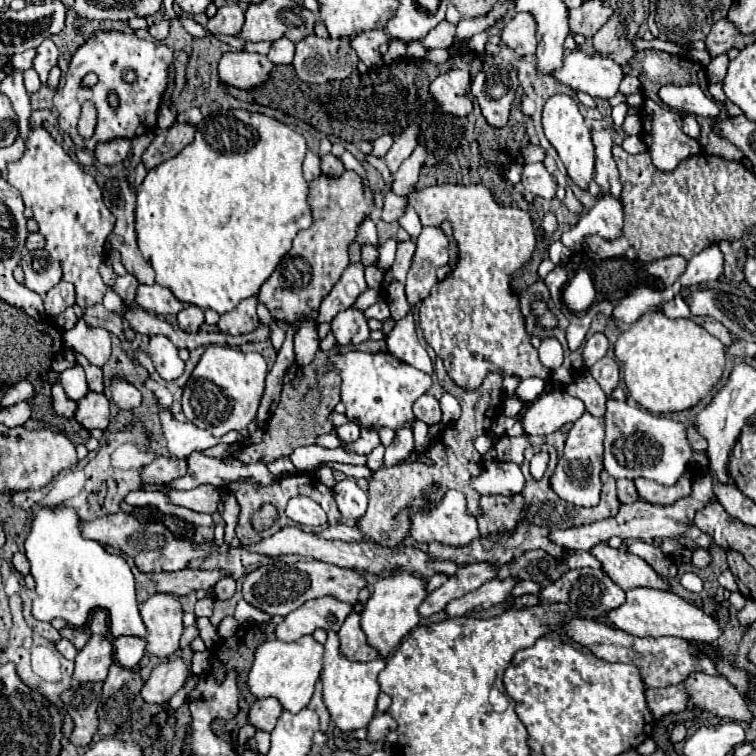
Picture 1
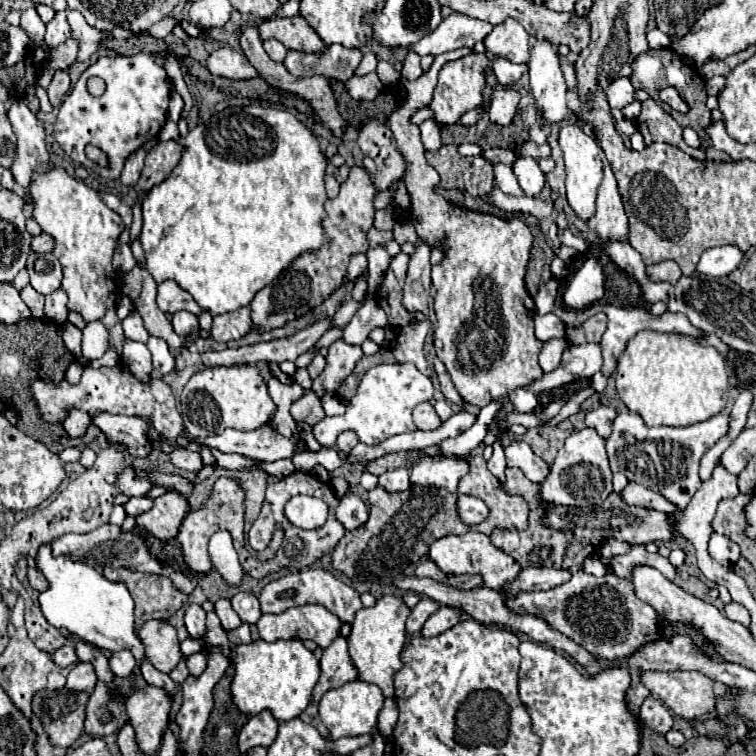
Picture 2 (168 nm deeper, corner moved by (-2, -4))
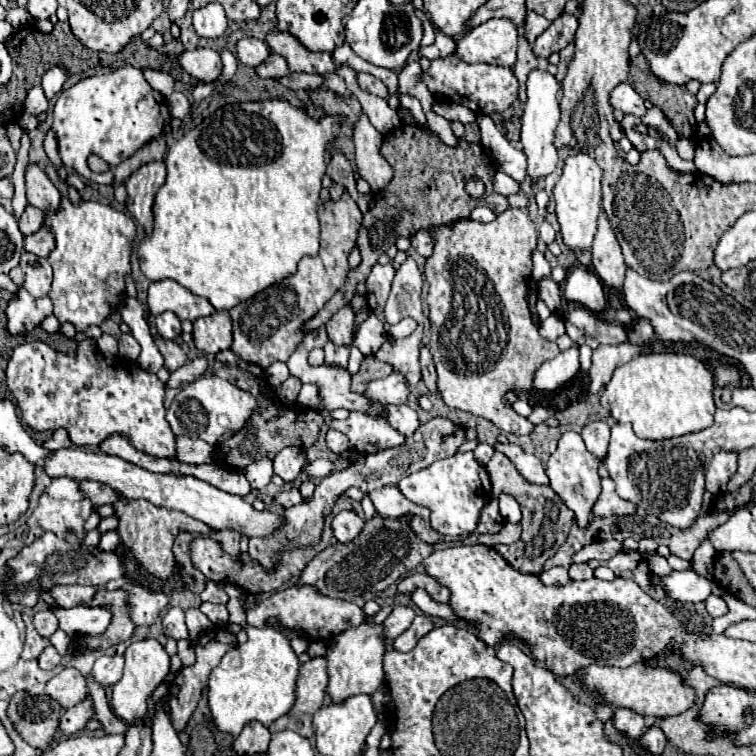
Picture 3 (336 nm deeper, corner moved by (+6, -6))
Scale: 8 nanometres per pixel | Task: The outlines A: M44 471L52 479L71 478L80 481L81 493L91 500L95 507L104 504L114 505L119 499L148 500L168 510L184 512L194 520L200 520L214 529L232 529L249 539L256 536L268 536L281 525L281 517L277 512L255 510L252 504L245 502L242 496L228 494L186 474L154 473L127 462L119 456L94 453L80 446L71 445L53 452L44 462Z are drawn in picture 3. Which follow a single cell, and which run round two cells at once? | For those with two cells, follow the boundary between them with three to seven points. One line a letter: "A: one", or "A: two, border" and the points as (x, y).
A: two, border (80, 481), (85, 479), (102, 481), (116, 489), (123, 497)

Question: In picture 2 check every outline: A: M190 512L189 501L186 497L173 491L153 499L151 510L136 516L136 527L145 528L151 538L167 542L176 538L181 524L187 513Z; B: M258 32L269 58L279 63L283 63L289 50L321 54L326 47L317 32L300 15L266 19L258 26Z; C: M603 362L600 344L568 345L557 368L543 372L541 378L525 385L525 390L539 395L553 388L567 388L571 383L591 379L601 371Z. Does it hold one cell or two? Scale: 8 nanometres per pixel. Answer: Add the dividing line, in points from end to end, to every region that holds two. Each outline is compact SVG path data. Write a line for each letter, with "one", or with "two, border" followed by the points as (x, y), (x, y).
A: one
B: two, border (263, 40), (276, 39), (287, 50)
C: one

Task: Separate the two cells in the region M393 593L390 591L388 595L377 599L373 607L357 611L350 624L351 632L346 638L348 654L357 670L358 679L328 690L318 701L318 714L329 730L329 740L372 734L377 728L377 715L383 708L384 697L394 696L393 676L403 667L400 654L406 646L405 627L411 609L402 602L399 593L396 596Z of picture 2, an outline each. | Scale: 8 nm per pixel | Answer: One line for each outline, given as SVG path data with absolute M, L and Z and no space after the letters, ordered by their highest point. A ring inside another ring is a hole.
M390 591L388 595L377 599L373 607L364 607L357 611L353 623L350 624L351 632L346 638L348 654L357 670L358 680L376 684L386 698L394 696L393 676L403 667L400 654L406 646L406 620L411 612L406 603L402 602L400 594L393 596L393 593L395 592Z
M358 679L344 683L344 686L328 690L321 697L321 701L318 701L318 714L321 717L321 722L329 730L329 740L372 734L372 731L377 728L377 715L383 708L383 701L384 694L376 684L362 682Z

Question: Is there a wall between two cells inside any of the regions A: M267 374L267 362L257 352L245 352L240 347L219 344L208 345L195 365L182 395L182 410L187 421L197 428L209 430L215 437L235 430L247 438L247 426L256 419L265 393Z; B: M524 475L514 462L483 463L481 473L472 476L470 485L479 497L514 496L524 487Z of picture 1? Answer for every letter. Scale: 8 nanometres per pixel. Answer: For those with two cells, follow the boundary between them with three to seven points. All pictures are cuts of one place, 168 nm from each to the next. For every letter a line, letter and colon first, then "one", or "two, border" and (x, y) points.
A: one
B: one

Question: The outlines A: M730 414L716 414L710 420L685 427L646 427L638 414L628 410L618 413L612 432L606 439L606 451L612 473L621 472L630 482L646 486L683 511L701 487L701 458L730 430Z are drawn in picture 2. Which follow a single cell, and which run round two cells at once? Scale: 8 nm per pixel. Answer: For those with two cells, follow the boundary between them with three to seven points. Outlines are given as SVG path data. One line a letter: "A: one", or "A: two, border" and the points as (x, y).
A: one

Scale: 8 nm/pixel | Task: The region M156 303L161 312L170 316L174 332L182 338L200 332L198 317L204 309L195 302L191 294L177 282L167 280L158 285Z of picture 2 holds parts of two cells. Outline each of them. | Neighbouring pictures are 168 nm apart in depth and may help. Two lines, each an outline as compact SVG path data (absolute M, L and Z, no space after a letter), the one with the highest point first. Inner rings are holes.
M167 280L158 285L156 303L159 310L168 316L172 316L175 312L186 311L199 317L204 311L191 294L173 280Z
M179 311L170 316L174 332L182 338L189 339L187 336L194 334L194 337L200 332L198 317L190 312Z

